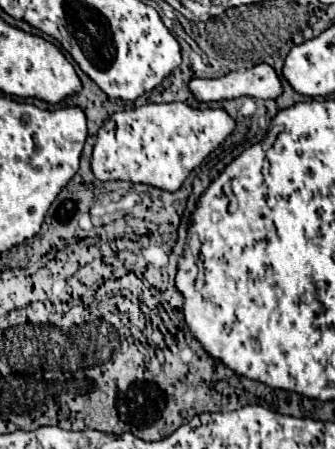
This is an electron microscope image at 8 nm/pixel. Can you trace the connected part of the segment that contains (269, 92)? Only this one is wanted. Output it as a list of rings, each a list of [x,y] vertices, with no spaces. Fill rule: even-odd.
[[[260,63],[244,73],[232,71],[218,79],[192,79],[190,91],[198,101],[236,99],[244,95],[254,99],[276,99],[282,93],[282,81],[270,65]]]

